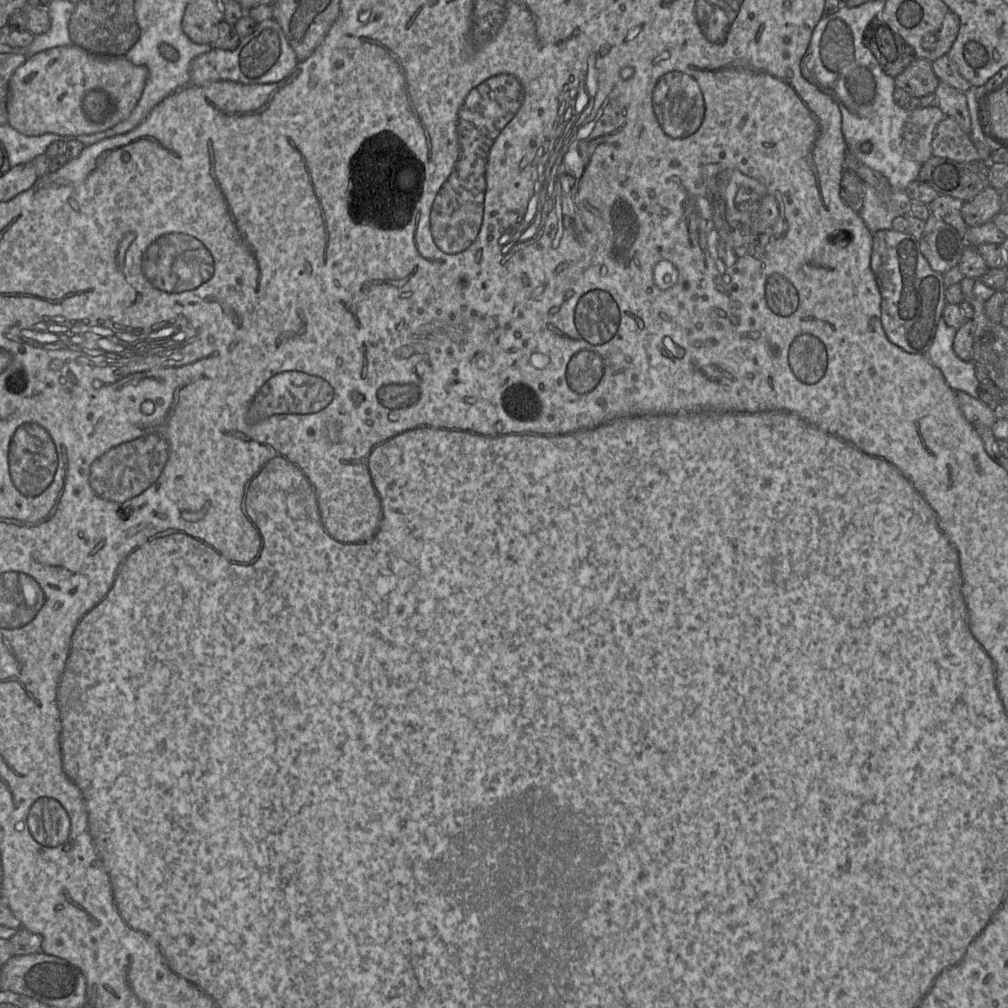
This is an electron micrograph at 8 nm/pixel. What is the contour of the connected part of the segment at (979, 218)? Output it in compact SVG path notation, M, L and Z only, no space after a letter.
M986 187L973 199L963 203L961 215L968 227L980 226L1001 212L1000 191Z

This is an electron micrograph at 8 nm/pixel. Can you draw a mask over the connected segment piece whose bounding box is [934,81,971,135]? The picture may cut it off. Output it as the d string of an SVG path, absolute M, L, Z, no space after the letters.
M940 81L935 92L937 106L945 114L955 119L959 127L966 134L971 131L971 118L964 92Z

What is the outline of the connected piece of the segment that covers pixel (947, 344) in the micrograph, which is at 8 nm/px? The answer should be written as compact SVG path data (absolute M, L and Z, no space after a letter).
M939 320L933 343L925 354L928 360L943 374L946 383L954 391L962 391L973 398L978 397L980 382L975 374L975 363L960 359L953 350L957 329Z

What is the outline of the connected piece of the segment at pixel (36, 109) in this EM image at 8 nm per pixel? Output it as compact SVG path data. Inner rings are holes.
M74 44L51 48L28 58L12 75L7 98L8 124L27 136L102 132L127 119L141 98L147 78L145 66L134 65L124 56L99 56Z

